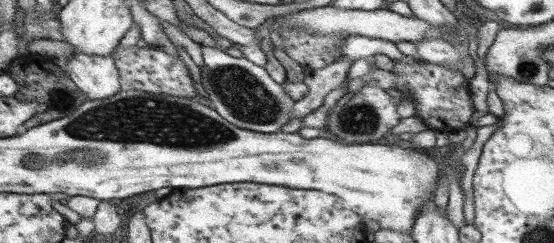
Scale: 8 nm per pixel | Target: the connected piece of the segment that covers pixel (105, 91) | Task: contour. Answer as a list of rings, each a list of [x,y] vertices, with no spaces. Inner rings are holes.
[[[75,53],[68,60],[67,70],[72,79],[90,96],[90,100],[111,98],[122,91],[122,74],[115,55],[97,56]]]

